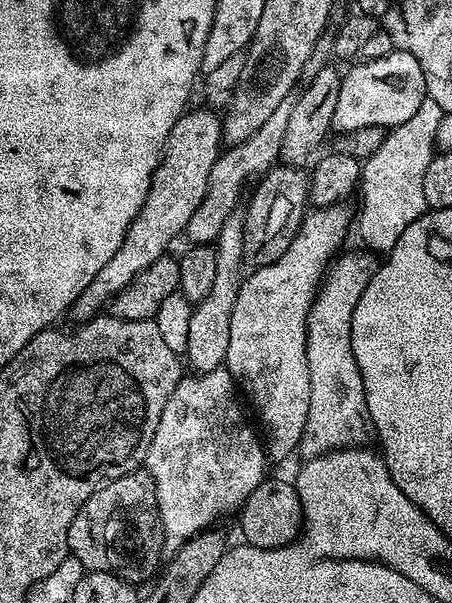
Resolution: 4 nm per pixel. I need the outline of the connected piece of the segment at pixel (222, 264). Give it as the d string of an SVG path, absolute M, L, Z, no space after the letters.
M235 211L232 215L228 215L224 227L220 230L214 249L216 255L216 275L213 276L212 287L208 290L208 295L204 295L203 299L198 301L194 306L194 314L188 325L188 347L186 348L184 357L188 362L190 360L191 370L194 373L206 373L212 369L219 368L226 360L226 352L228 351L228 339L232 335L232 307L236 307L236 295L240 291L244 280L244 216L241 212Z

